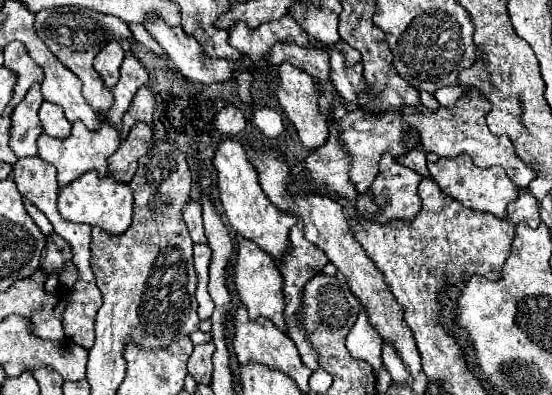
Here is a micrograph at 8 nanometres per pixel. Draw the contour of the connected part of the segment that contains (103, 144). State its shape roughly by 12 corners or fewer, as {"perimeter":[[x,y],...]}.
{"perimeter":[[101,122],[71,136],[41,134],[39,156],[57,168],[59,186],[89,170],[107,176],[119,130]]}

